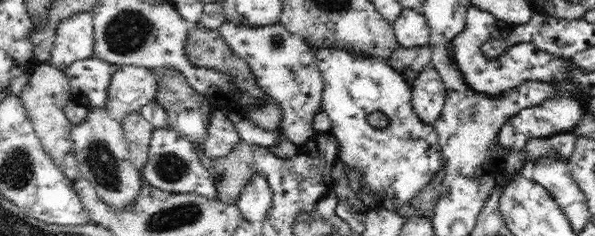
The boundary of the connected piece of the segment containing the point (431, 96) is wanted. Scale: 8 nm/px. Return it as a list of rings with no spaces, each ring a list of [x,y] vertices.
[[[428,64],[412,81],[413,104],[423,122],[433,123],[439,116],[446,102],[446,87],[439,72]]]

